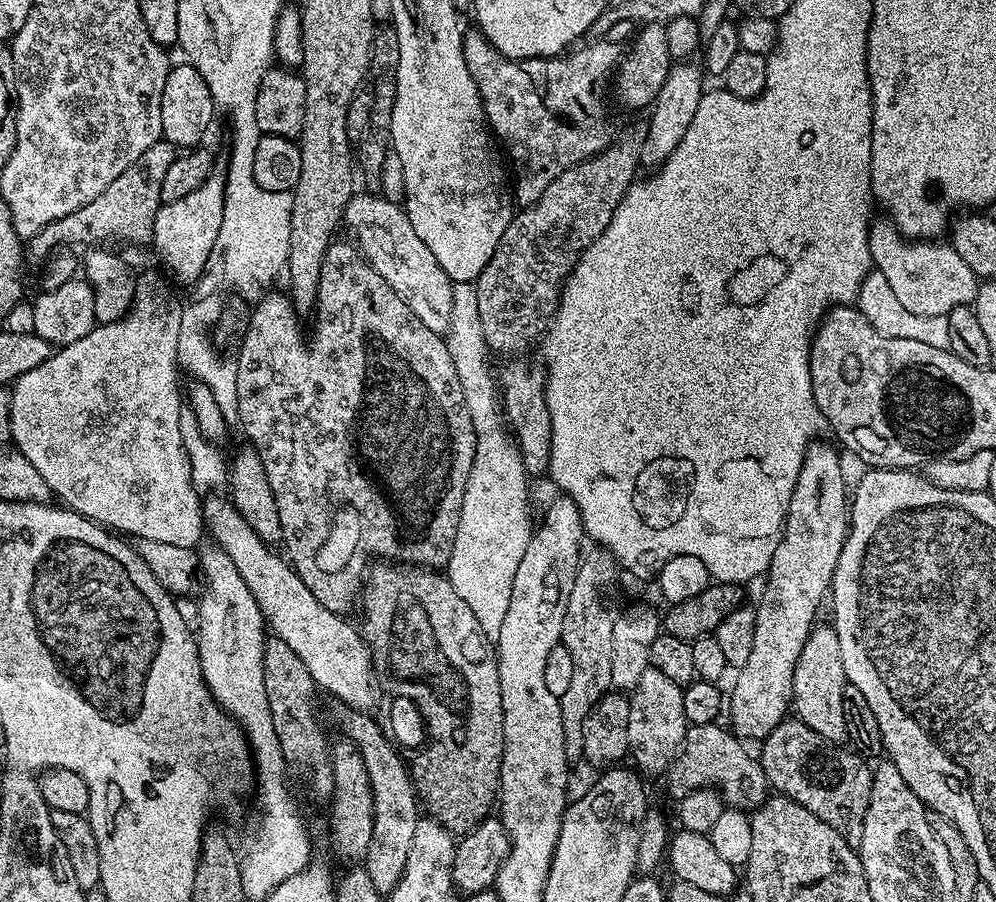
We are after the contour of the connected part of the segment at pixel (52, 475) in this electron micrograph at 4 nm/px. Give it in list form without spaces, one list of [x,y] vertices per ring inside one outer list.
[[[146,270],[135,275],[135,296],[131,307],[123,318],[114,323],[98,324],[90,334],[77,342],[59,347],[42,366],[27,371],[13,381],[10,390],[10,433],[15,449],[23,454],[32,466],[42,475],[49,491],[60,496],[61,500],[72,511],[102,524],[116,532],[124,533],[141,540],[169,543],[172,546],[195,549],[204,532],[205,523],[202,516],[202,500],[199,492],[192,484],[192,467],[184,446],[184,436],[181,434],[181,414],[184,404],[180,402],[180,392],[176,382],[178,373],[177,350],[178,335],[181,334],[183,301],[170,290],[163,276],[154,271]]]

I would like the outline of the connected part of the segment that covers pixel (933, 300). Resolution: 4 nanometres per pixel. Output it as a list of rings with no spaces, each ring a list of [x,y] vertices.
[[[873,219],[869,223],[872,263],[875,269],[884,274],[895,297],[905,309],[918,316],[938,317],[946,316],[957,306],[968,306],[975,302],[980,280],[949,243],[908,239],[897,231],[891,221],[884,220]]]

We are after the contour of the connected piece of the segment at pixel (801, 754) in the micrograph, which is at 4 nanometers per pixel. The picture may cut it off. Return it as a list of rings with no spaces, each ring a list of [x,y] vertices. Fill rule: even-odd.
[[[799,718],[781,720],[770,735],[763,737],[761,744],[764,745],[758,752],[758,759],[765,781],[771,787],[773,784],[777,793],[790,797],[795,804],[810,810],[810,814],[822,818],[826,826],[834,826],[849,846],[859,845],[862,826],[866,826],[866,810],[870,806],[873,769],[867,768],[844,746],[814,735]]]

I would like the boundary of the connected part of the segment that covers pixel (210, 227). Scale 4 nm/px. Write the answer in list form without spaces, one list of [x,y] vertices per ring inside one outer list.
[[[213,169],[206,182],[186,198],[163,203],[156,212],[153,247],[163,264],[184,284],[195,285],[204,273],[210,250],[217,241],[222,226],[222,210],[225,206],[225,178],[221,169]]]

